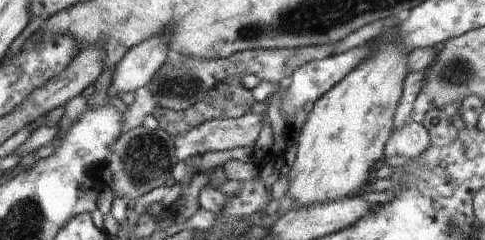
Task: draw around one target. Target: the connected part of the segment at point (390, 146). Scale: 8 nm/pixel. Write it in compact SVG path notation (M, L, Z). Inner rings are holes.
M415 121L405 124L397 132L391 133L391 138L385 144L385 157L407 156L409 159L421 156L431 146L431 136L427 128Z

